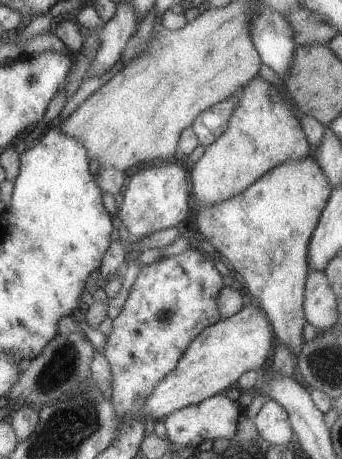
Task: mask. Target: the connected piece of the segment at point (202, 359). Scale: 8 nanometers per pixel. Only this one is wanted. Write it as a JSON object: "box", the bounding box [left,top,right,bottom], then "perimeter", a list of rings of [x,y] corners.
{"box":[142,299,276,421],"perimeter":[[[247,299],[243,308],[233,316],[226,319],[219,319],[216,323],[204,328],[186,348],[186,352],[179,359],[173,370],[170,370],[152,390],[152,393],[144,402],[142,411],[145,421],[147,416],[154,417],[155,420],[163,420],[169,413],[187,405],[194,405],[217,393],[223,393],[234,387],[237,379],[244,372],[261,372],[272,356],[274,342],[276,338],[268,316],[259,308],[257,302]]]}

